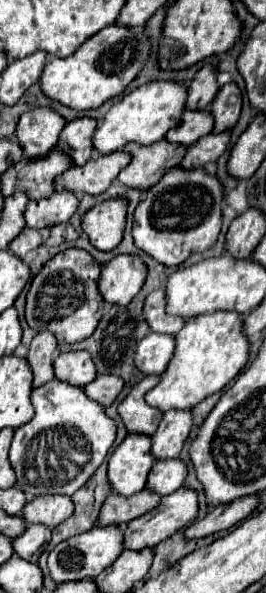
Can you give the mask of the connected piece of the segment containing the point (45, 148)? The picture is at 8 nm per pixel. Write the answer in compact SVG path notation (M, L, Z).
M33 108L17 122L17 140L27 158L43 158L55 148L65 120L51 108Z

